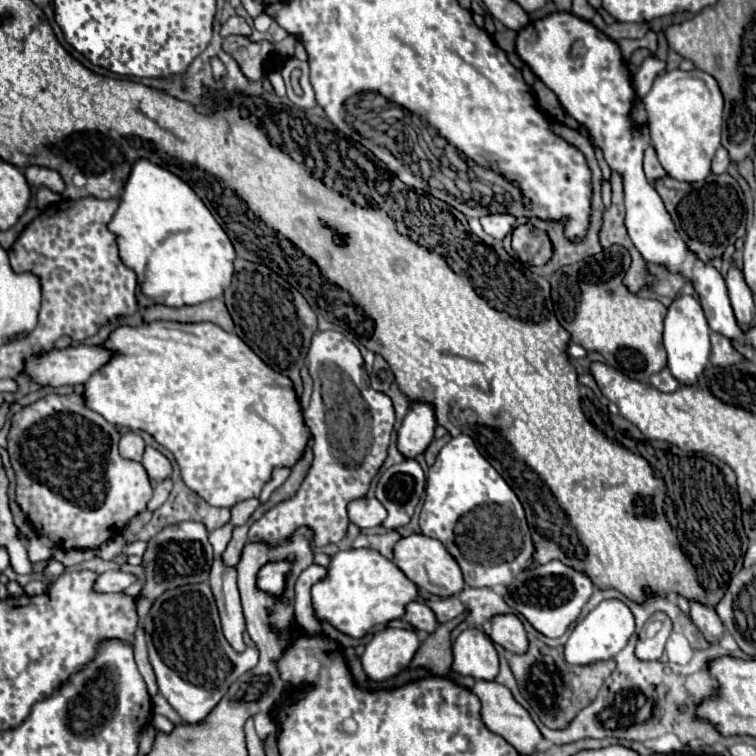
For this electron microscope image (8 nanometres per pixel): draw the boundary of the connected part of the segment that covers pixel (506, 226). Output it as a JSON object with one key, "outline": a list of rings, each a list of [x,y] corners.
{"outline":[[[489,214],[481,218],[483,230],[495,240],[503,240],[513,230],[513,224],[515,224],[515,218],[509,214]]]}

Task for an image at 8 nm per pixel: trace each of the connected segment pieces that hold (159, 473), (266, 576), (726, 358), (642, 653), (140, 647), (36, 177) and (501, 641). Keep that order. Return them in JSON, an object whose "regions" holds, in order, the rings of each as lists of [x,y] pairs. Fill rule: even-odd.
{"regions":[[[[151,446],[145,448],[145,454],[143,454],[141,464],[145,466],[149,478],[155,480],[155,482],[157,480],[165,480],[165,478],[171,476],[171,462],[159,450],[155,450]]],[[[281,560],[277,564],[265,564],[257,576],[257,586],[273,596],[281,596],[285,588],[285,572],[289,572],[289,560]]],[[[711,332],[711,364],[725,368],[725,366],[733,366],[737,362],[743,360],[743,356],[731,346],[731,340],[721,336],[719,332]]],[[[661,618],[661,630],[653,638],[643,638],[635,646],[635,656],[639,660],[659,660],[665,648],[665,642],[671,634],[671,620]]],[[[139,624],[137,628],[137,636],[135,636],[135,644],[133,644],[133,650],[135,650],[135,662],[137,662],[137,668],[147,684],[147,690],[151,696],[157,694],[157,682],[155,682],[155,674],[153,674],[153,668],[149,664],[149,658],[147,658],[147,646],[145,646],[145,636],[143,636],[143,628]]],[[[27,166],[25,168],[25,178],[31,186],[47,186],[53,192],[63,192],[65,184],[59,172],[51,168],[41,168],[41,166]]],[[[495,616],[491,620],[489,638],[513,654],[523,654],[529,648],[527,632],[517,616]]]]}

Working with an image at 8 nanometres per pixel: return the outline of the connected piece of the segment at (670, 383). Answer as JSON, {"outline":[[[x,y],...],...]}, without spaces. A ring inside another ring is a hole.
{"outline":[[[663,368],[663,370],[657,372],[657,374],[653,374],[653,376],[649,378],[649,386],[657,388],[659,392],[675,392],[675,390],[679,388],[677,380],[673,380],[673,376],[669,376],[669,370],[667,370],[667,368]]]}

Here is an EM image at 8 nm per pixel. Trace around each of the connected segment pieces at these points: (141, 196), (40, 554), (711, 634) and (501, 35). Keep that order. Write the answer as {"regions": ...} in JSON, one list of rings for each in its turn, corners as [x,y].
{"regions":[[[[137,160],[133,164],[131,176],[119,198],[119,208],[109,222],[109,230],[117,236],[121,260],[135,270],[139,278],[137,300],[141,306],[195,306],[205,300],[223,298],[223,290],[231,284],[233,278],[233,260],[235,250],[229,242],[225,230],[217,224],[213,214],[205,208],[201,198],[169,170],[149,164],[149,160]]],[[[33,536],[31,546],[27,546],[27,556],[29,556],[29,562],[35,564],[35,562],[45,562],[53,556],[53,544],[49,544],[49,540],[45,540],[45,536]]],[[[691,602],[691,620],[695,622],[695,626],[709,644],[719,642],[725,634],[725,626],[721,624],[717,612],[713,608],[705,608],[699,602]]],[[[507,29],[504,32],[496,32],[493,36],[496,44],[506,53],[514,51],[517,33]]]]}

